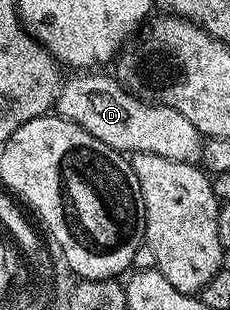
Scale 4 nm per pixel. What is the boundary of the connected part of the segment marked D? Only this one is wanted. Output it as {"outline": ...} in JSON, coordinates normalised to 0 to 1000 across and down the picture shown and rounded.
{"outline":[[[335,235],[322,255],[287,252],[248,316],[243,368],[339,397],[396,442],[530,494],[657,494],[783,526],[878,510],[883,439],[796,365],[691,332],[635,332],[526,277],[487,239],[422,239],[439,235]]]}

